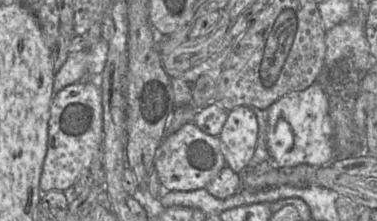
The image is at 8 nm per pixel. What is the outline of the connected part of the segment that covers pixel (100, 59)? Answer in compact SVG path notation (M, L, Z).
M101 39L95 46L69 53L65 63L54 76L53 96L64 87L80 81L91 81L101 88L109 42Z

